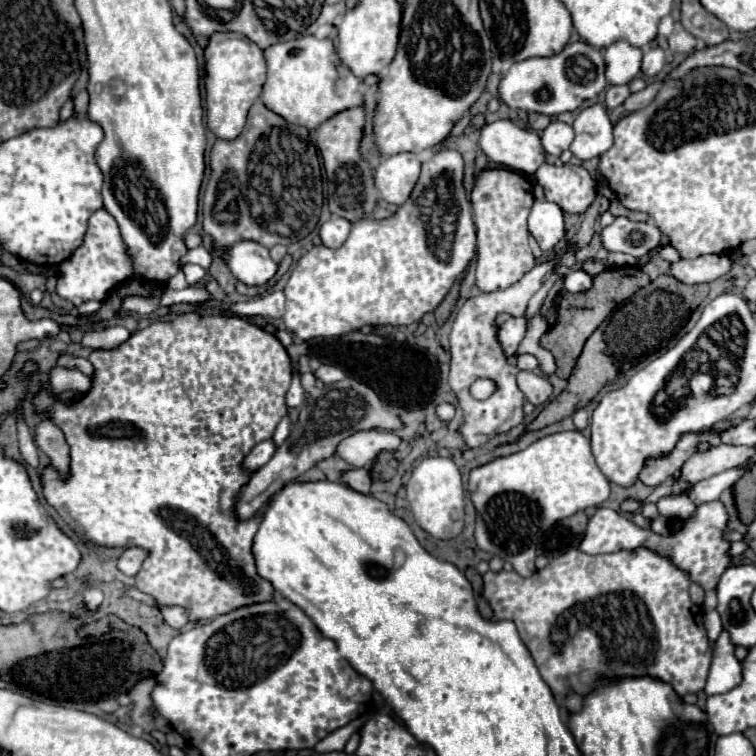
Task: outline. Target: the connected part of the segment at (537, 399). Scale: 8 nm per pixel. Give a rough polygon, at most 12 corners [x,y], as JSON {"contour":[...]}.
{"contour":[[535,372],[517,374],[517,386],[535,406],[553,394],[551,384]]}

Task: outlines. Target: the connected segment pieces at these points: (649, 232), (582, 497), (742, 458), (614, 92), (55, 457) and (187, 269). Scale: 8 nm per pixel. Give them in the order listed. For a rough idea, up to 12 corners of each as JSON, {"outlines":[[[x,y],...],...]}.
{"outlines":[[[615,218],[599,238],[607,252],[641,258],[659,246],[653,222]],[[579,430],[471,470],[477,546],[535,572],[539,536],[609,498]],[[717,446],[693,454],[679,480],[693,488],[719,472],[747,464],[749,446]],[[609,86],[607,108],[617,108],[627,100],[629,86]],[[41,420],[35,442],[65,478],[69,446],[51,420]],[[185,264],[183,272],[189,284],[205,278],[205,270],[197,264]]]}

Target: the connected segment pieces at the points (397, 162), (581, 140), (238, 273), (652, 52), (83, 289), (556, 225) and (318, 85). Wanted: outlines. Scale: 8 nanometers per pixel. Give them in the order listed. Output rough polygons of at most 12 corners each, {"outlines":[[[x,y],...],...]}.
{"outlines":[[[415,154],[385,158],[375,170],[381,198],[405,204],[421,174]],[[601,102],[573,122],[573,156],[589,160],[613,146],[613,126]],[[257,242],[229,250],[229,270],[247,286],[263,286],[277,272]],[[647,48],[641,72],[655,78],[665,66],[661,48]],[[89,218],[57,264],[57,294],[81,306],[133,276],[117,222]],[[535,202],[529,232],[543,252],[565,240],[563,212]],[[329,38],[265,50],[261,100],[315,130],[365,106]]]}

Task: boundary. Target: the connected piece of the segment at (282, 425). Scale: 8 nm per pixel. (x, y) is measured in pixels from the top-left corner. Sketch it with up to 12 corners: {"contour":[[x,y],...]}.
{"contour":[[285,418],[277,424],[273,442],[277,446],[283,444],[291,422]]}

